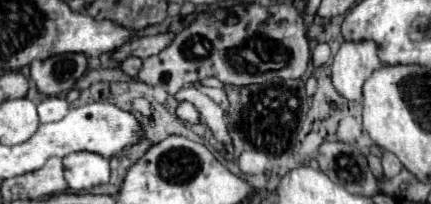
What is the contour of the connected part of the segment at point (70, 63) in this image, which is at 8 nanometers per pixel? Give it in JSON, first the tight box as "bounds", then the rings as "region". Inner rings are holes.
{"bounds":[30,54,88,96],"region":[[[58,54],[30,64],[30,76],[38,90],[48,96],[68,92],[74,82],[86,72],[88,60],[84,54]]]}

